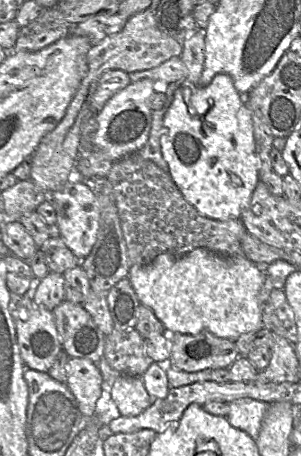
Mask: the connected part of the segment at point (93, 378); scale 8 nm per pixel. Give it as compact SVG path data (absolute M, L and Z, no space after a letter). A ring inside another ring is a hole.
M68 358L66 383L77 398L82 413L88 417L95 415L96 403L102 394L102 382L97 363L84 358Z

